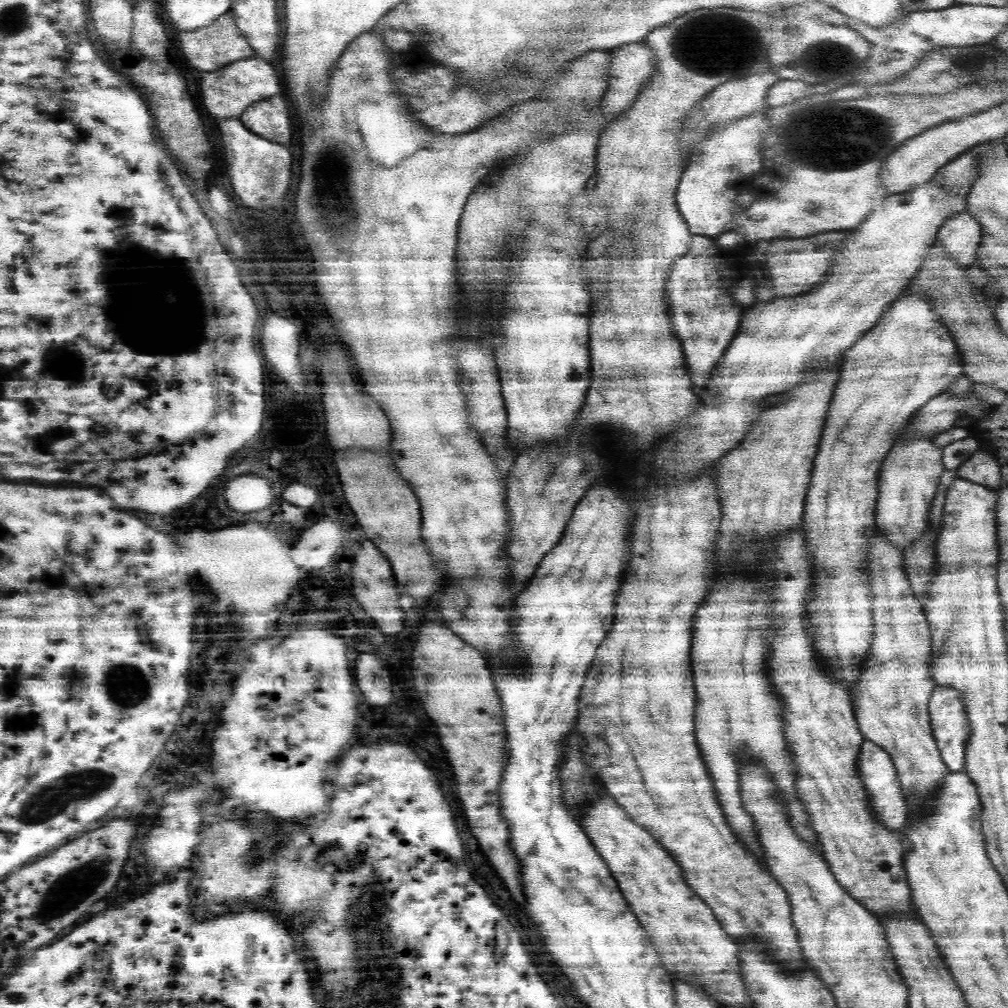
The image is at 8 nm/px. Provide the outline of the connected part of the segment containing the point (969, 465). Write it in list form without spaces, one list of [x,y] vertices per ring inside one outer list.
[[[976,452],[968,461],[957,468],[956,475],[976,484],[988,485],[988,488],[999,488],[1002,482],[1000,462],[990,453]]]

